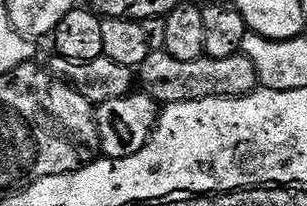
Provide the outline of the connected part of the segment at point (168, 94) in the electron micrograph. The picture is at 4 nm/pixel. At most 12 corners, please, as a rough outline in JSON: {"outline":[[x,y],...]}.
{"outline":[[155,50],[136,78],[166,106],[243,98],[260,86],[244,53],[176,60]]}

